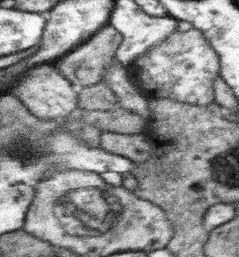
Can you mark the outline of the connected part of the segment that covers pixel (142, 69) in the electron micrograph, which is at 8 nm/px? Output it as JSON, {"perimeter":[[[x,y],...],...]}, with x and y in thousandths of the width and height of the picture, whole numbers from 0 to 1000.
{"perimeter":[[[841,117],[736,121],[665,179],[577,222],[531,261],[531,284],[552,319],[594,319],[577,346],[632,401],[649,385],[711,381],[862,416],[900,397],[895,327],[921,288],[921,218],[900,195],[900,167],[870,160]]]}

